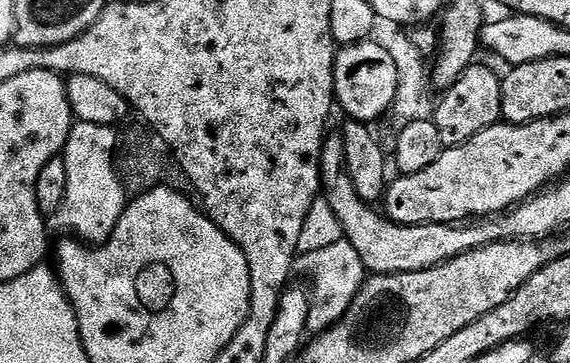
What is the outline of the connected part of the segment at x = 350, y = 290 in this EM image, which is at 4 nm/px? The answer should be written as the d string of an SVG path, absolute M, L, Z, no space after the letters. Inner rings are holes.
M346 239L329 245L328 248L317 249L314 253L300 256L296 260L296 268L300 272L309 273L313 281L313 289L310 288L309 291L311 305L307 329L315 335L322 334L342 319L367 280L367 272L357 249L354 249Z

